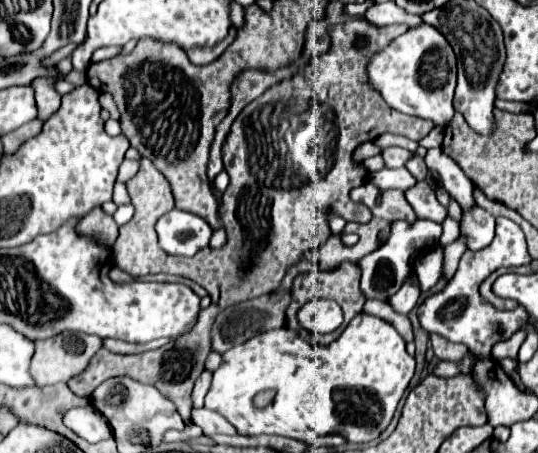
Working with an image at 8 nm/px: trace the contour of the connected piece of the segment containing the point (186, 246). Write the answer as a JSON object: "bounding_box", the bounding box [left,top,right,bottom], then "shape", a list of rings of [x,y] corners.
{"bounding_box":[157,209,211,257],"shape":[[[171,209],[157,221],[157,235],[165,253],[193,257],[199,249],[209,245],[211,227],[193,213]]]}

